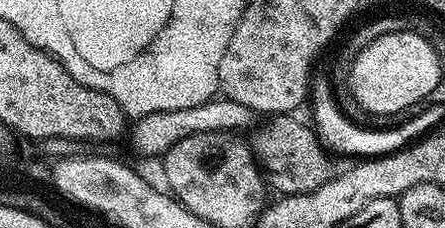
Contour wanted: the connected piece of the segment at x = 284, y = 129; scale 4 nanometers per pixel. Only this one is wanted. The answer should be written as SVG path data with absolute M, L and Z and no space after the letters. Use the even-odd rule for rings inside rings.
M293 114L275 115L266 124L248 139L249 151L254 156L254 162L259 168L262 167L267 171L266 179L272 186L282 195L303 195L309 191L320 189L320 185L324 185L328 180L333 179L336 174L336 167L330 164L331 156L321 141L315 134L313 126L301 123L300 120L294 119Z

